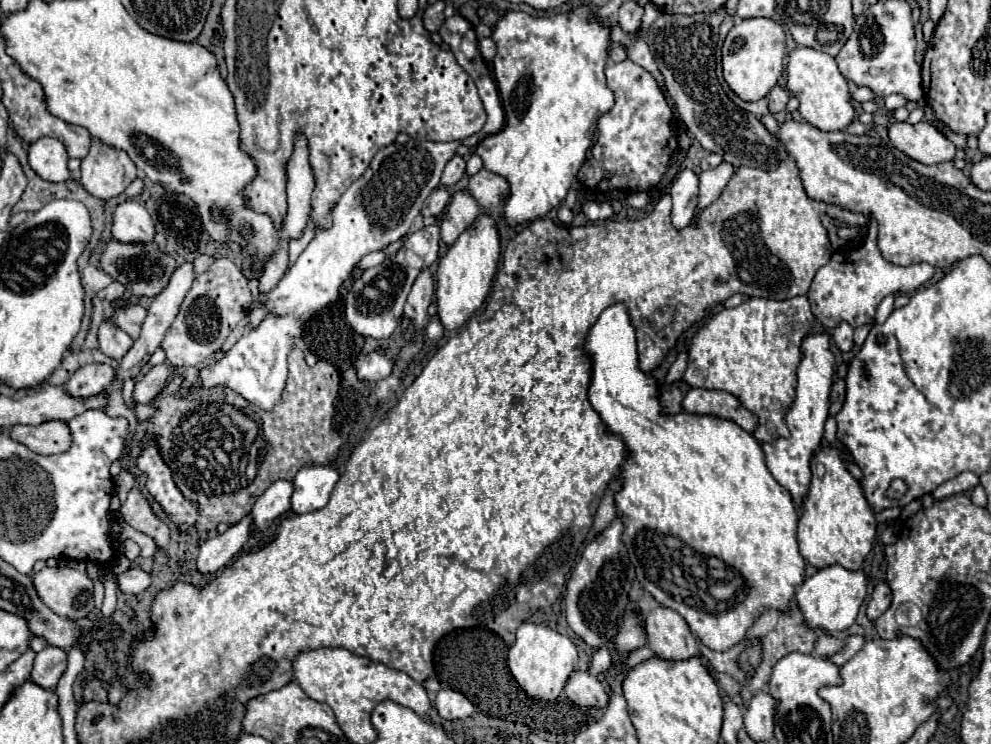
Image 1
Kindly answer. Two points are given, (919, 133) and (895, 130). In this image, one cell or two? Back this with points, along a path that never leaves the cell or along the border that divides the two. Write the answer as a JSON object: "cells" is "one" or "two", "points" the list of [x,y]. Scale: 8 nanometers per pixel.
{"cells":"one","points":[[919,134]]}

